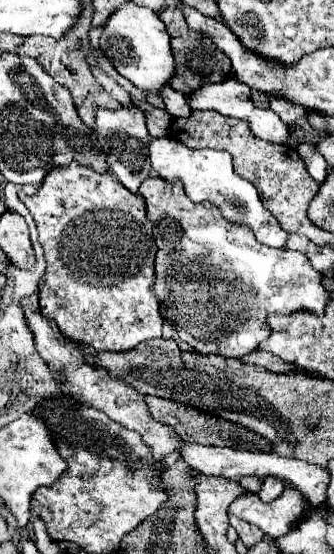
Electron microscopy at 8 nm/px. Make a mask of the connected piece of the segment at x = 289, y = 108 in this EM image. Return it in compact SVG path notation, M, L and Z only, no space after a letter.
M270 97L270 109L284 121L284 125L288 129L292 129L292 125L296 123L296 119L304 117L306 111L304 109L298 109L298 105L290 105L282 99L276 99L276 97Z

